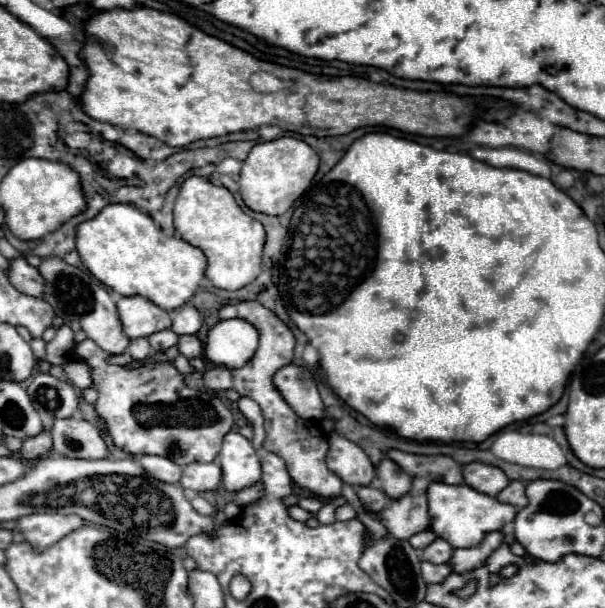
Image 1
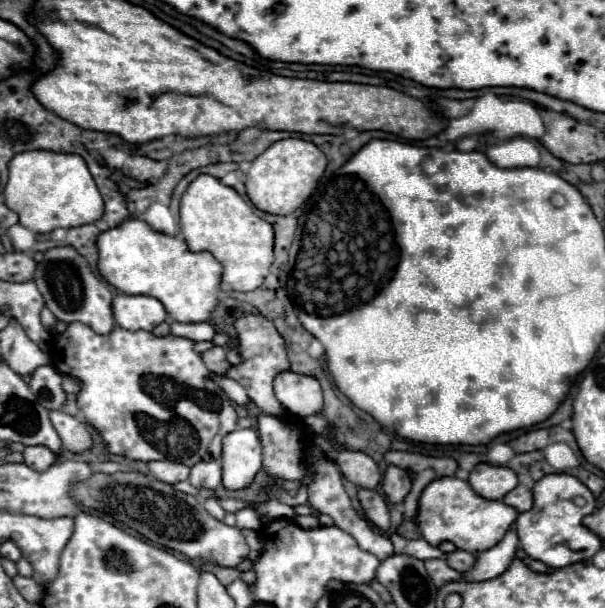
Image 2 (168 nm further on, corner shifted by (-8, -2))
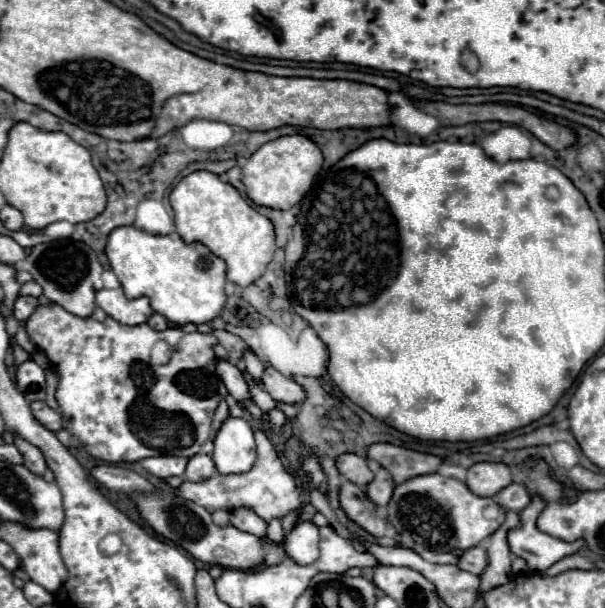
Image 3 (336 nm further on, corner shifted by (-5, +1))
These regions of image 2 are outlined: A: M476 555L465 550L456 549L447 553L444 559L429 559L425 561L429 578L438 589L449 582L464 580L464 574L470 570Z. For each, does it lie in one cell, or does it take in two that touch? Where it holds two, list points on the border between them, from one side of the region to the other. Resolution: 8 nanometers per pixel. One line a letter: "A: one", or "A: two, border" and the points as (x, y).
A: two, border (444, 558), (451, 567), (463, 574)

